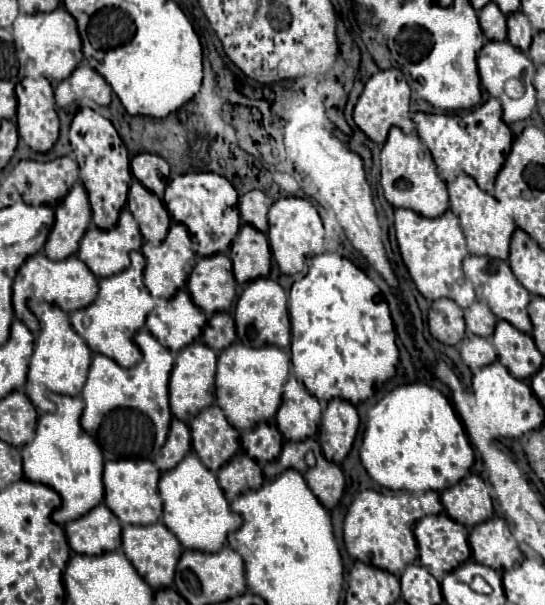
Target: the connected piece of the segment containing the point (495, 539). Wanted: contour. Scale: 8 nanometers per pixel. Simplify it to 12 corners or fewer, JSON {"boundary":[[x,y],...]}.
{"boundary":[[506,520],[470,530],[476,562],[508,570],[520,558]]}

